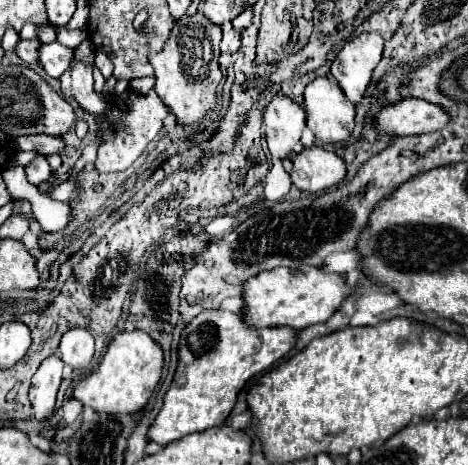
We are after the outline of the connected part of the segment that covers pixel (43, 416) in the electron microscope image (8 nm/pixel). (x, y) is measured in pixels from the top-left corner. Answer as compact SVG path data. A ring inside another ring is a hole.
M54 354L40 364L38 372L32 378L30 404L34 408L34 418L38 422L48 420L54 412L56 396L58 396L58 390L62 384L62 366L64 366L64 362Z

